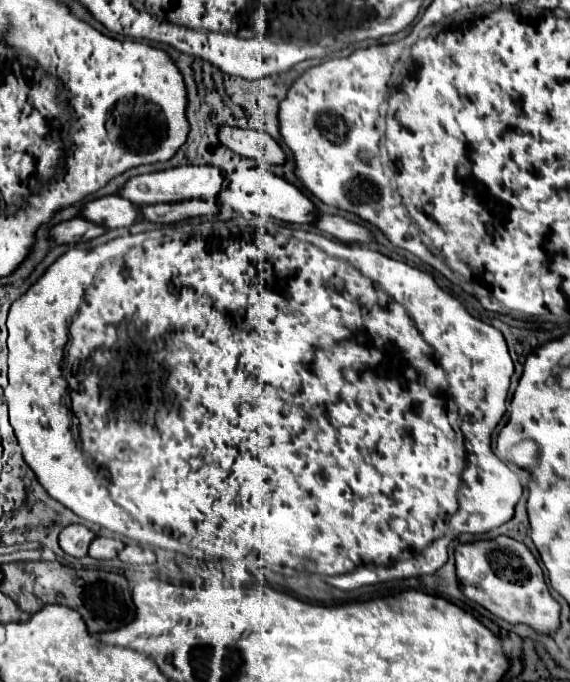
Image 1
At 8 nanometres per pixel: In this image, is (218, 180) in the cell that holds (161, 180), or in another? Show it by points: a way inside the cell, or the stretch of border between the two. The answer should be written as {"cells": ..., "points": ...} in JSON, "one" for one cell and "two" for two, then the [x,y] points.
{"cells":"one","points":[[173,180],[179,190]]}

